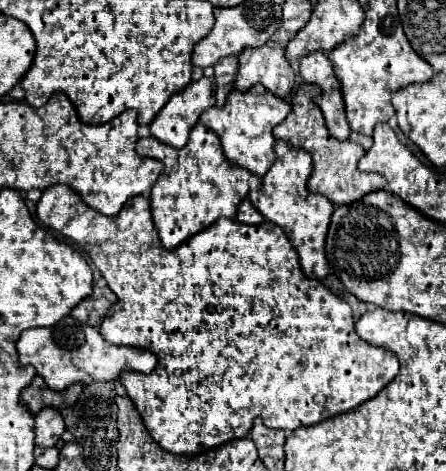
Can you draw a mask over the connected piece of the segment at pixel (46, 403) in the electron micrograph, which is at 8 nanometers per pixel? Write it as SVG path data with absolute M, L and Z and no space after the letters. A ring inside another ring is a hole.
M37 376L21 394L21 404L31 412L37 414L41 408L67 408L71 404L75 404L75 400L79 398L83 386L71 386L63 392L53 392L49 390L49 386L45 386L45 380L41 376Z

